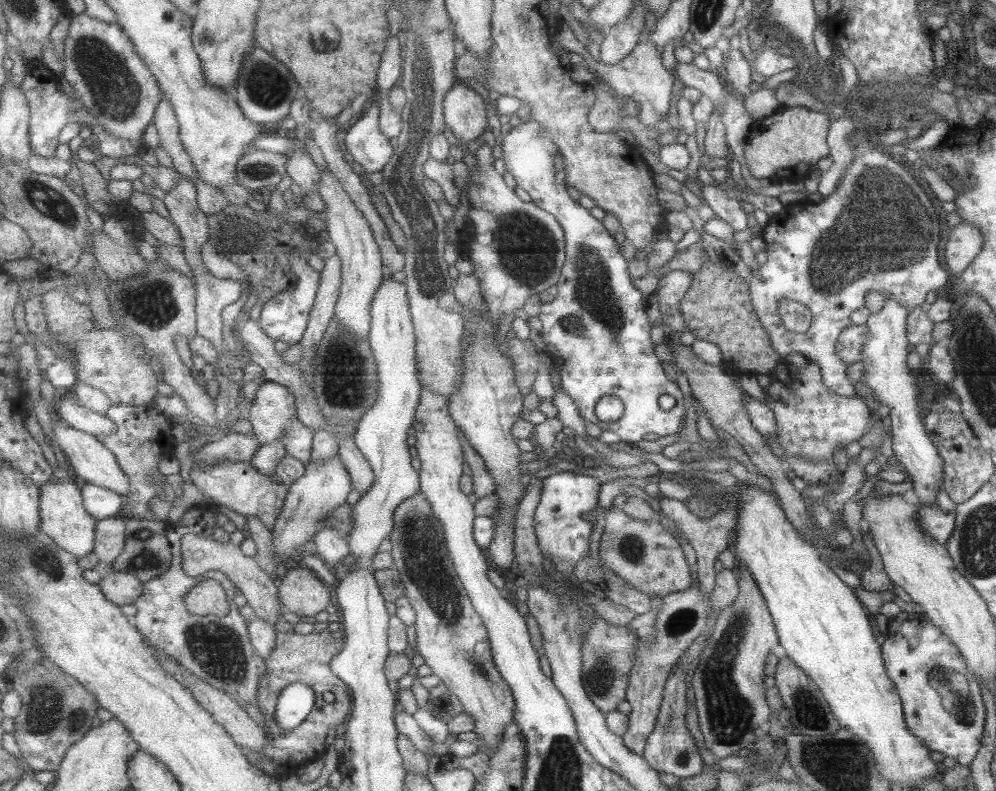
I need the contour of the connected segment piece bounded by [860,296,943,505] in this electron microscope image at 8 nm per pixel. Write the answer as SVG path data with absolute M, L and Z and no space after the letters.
M885 296L883 306L867 317L867 334L861 345L860 356L860 361L863 362L862 382L881 405L889 408L886 421L887 430L892 436L891 448L905 474L909 475L912 484L910 494L923 505L937 505L934 501L937 491L942 488L943 458L925 432L920 408L916 405L919 393L916 372L907 369L905 361L908 353L905 317L908 311L905 304L899 304Z

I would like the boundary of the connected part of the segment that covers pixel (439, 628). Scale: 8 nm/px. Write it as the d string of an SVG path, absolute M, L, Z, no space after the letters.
M417 492L415 496L407 498L399 505L394 514L394 532L389 536L391 544L388 549L394 557L394 568L401 572L402 582L407 588L406 596L413 604L417 612L416 642L417 653L421 653L426 659L433 674L440 682L449 686L449 690L461 700L465 714L475 718L475 732L483 736L485 744L489 748L497 746L503 740L507 726L515 723L515 708L517 701L511 685L498 670L494 660L491 636L486 622L474 608L469 594L463 582L456 572L454 561L450 558L447 549L446 532L435 516L435 508L431 506L431 500L423 492Z

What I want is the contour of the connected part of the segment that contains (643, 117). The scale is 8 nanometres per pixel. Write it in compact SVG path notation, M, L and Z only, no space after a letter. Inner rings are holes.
M563 21L559 24L557 41L563 46L563 50L580 55L583 59L582 64L575 66L571 72L575 81L585 83L587 86L592 87L592 85L595 84L593 75L597 75L607 83L617 95L630 98L635 103L638 102L638 104L641 105L641 109L638 113L639 121L645 128L651 128L653 125L657 125L664 117L668 116L673 77L670 72L663 68L659 52L650 43L645 43L644 41L640 42L627 58L621 60L619 63L607 65L601 61L594 61L586 48L576 40L569 26Z

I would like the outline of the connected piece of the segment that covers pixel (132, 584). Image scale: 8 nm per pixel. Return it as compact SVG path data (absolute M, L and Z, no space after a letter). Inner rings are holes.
M112 571L97 585L106 594L107 599L119 607L134 605L144 592L144 583L140 578L131 573L119 571Z

